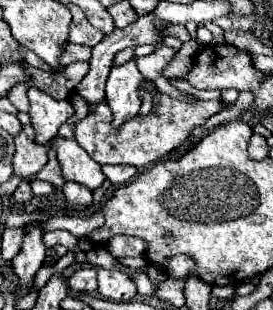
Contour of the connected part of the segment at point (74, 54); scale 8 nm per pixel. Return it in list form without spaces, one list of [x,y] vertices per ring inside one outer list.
[[[68,42],[64,54],[62,54],[62,68],[70,62],[78,62],[78,60],[84,60],[84,62],[90,62],[90,56],[92,56],[92,48],[88,46],[80,46],[80,44],[74,44],[74,42]]]

